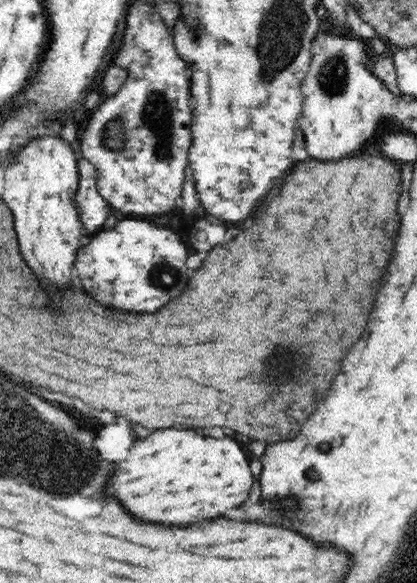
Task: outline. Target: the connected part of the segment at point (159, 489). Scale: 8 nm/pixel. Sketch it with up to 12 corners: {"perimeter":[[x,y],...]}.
{"perimeter":[[155,430],[109,494],[137,518],[199,522],[249,498],[233,438]]}

